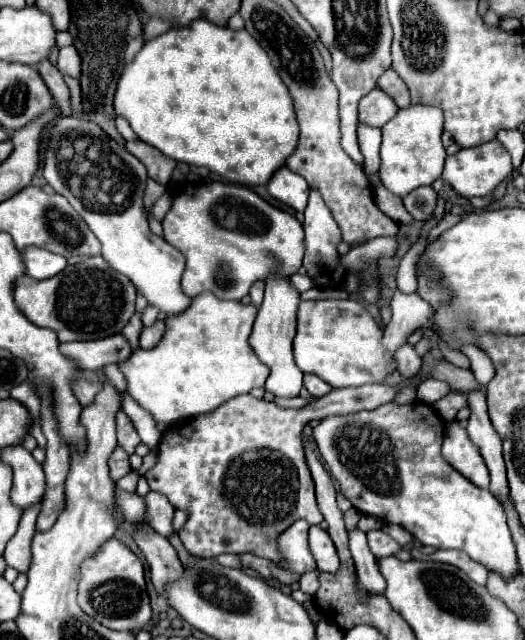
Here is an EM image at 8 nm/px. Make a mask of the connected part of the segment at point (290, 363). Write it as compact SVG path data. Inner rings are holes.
M270 277L266 281L266 295L264 303L258 309L258 317L254 321L254 331L248 339L256 357L268 365L270 377L266 379L264 391L272 393L274 397L298 397L302 391L302 371L296 367L292 357L292 339L296 333L296 309L300 303L300 293L288 285L288 279Z

